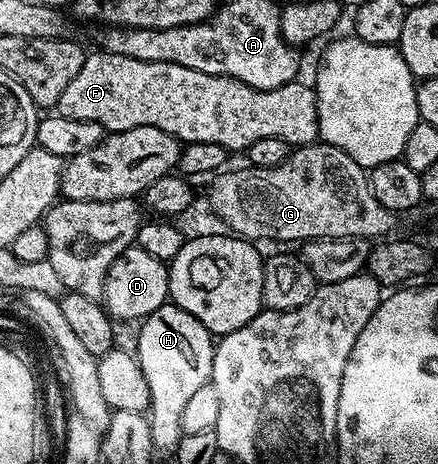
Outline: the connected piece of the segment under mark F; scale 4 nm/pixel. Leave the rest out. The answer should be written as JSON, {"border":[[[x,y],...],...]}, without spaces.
{"border":[[[104,49],[98,53],[88,53],[85,64],[81,64],[81,72],[77,72],[77,76],[73,76],[73,81],[65,87],[65,92],[61,92],[58,113],[73,120],[93,120],[93,124],[101,124],[107,132],[142,126],[161,128],[161,132],[175,135],[180,143],[221,144],[228,152],[246,151],[257,140],[266,138],[280,138],[295,148],[314,143],[319,138],[315,92],[310,85],[302,86],[302,81],[296,80],[276,90],[255,90],[236,78],[197,72],[181,64],[133,60],[129,56],[110,54]]]}

